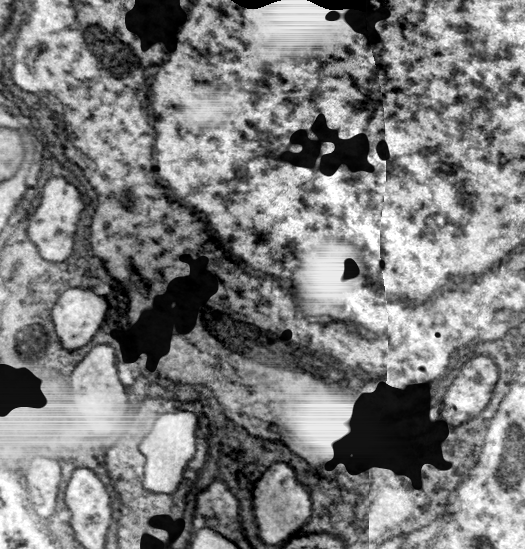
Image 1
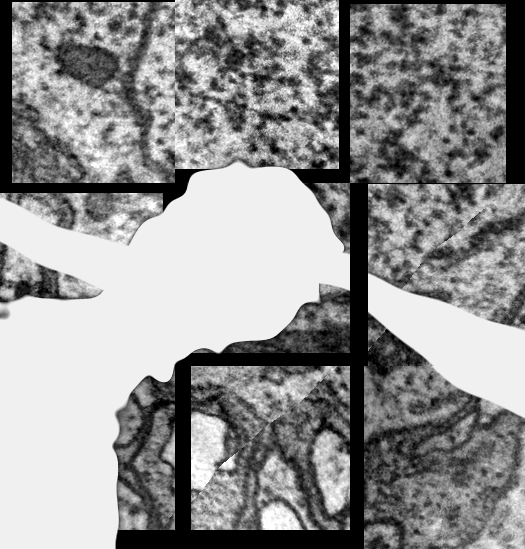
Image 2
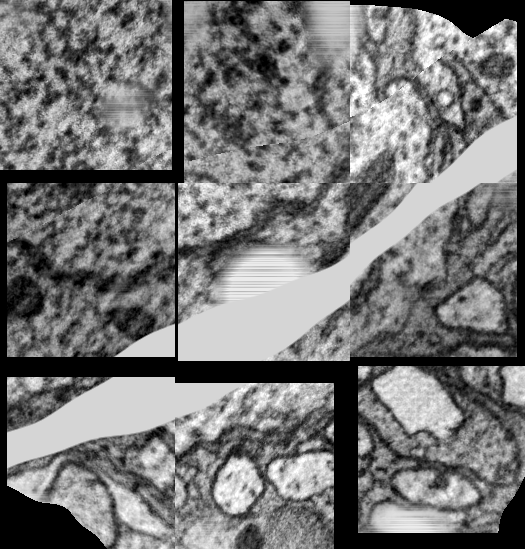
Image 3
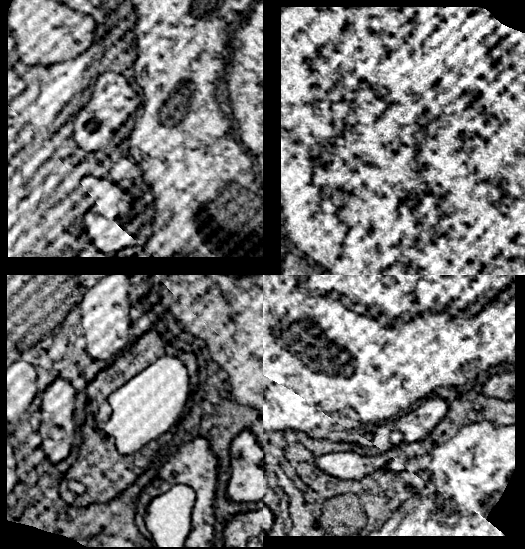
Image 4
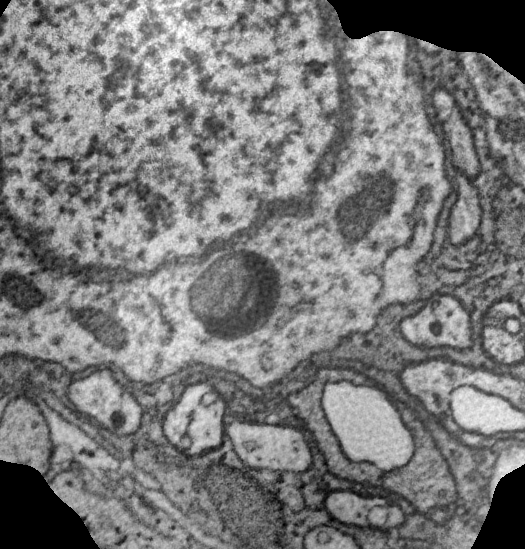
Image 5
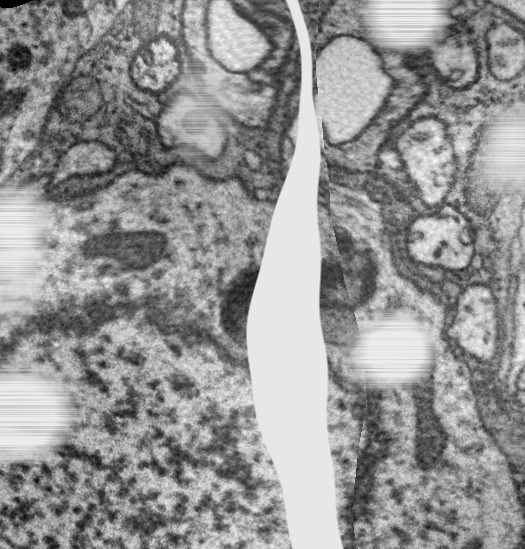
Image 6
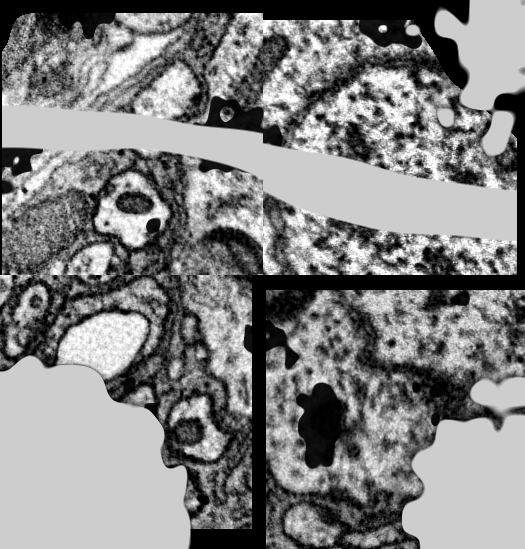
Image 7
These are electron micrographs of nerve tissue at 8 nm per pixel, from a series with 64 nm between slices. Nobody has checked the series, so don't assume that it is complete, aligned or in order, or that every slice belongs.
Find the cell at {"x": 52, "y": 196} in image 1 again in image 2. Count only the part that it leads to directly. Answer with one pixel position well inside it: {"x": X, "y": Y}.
{"x": 21, "y": 274}

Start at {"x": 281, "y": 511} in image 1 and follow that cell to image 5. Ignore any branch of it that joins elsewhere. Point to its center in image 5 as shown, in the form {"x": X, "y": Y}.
{"x": 442, "y": 321}

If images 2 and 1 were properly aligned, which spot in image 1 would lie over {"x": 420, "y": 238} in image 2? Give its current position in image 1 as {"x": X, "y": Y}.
{"x": 412, "y": 248}

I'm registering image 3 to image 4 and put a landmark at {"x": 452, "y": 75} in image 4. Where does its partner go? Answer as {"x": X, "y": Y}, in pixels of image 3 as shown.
{"x": 44, "y": 83}

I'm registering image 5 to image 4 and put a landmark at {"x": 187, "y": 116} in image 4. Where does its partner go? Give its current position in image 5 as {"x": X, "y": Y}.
{"x": 121, "y": 326}

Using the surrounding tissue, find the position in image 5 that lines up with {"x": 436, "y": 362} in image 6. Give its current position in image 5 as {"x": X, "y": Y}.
{"x": 96, "y": 337}

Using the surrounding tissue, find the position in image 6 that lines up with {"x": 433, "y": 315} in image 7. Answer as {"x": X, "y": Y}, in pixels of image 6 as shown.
{"x": 119, "y": 390}

